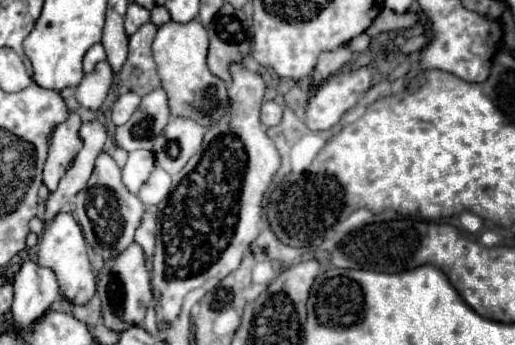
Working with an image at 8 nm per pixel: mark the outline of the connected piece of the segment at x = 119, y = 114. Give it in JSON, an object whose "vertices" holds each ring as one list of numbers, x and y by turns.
{"vertices":[[124,92,116,98,116,102,112,104,110,108,110,120,114,126,120,126,120,124,126,124,132,116,132,112,138,108,140,104,140,96,134,94,134,92]]}

